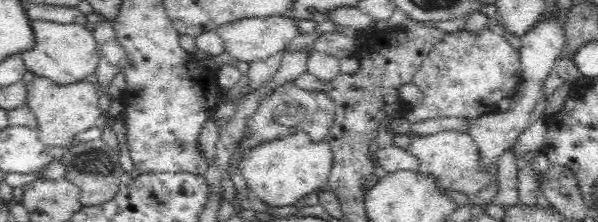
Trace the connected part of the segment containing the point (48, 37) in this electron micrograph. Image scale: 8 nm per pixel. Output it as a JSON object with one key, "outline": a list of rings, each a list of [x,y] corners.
{"outline":[[[33,21],[35,45],[21,53],[27,70],[36,76],[48,78],[59,85],[71,85],[91,79],[98,66],[100,55],[94,34],[77,23],[59,24],[55,21]]]}

